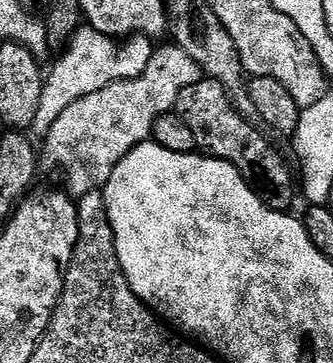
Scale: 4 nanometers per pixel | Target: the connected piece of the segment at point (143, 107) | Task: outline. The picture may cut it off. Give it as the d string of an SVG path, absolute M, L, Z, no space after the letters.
M159 46L154 49L152 60L140 77L114 81L95 94L73 102L45 135L52 162L63 168L66 191L78 198L102 189L109 182L117 162L138 144L151 140L153 122L174 109L181 90L201 79L204 79L202 70L185 50Z

